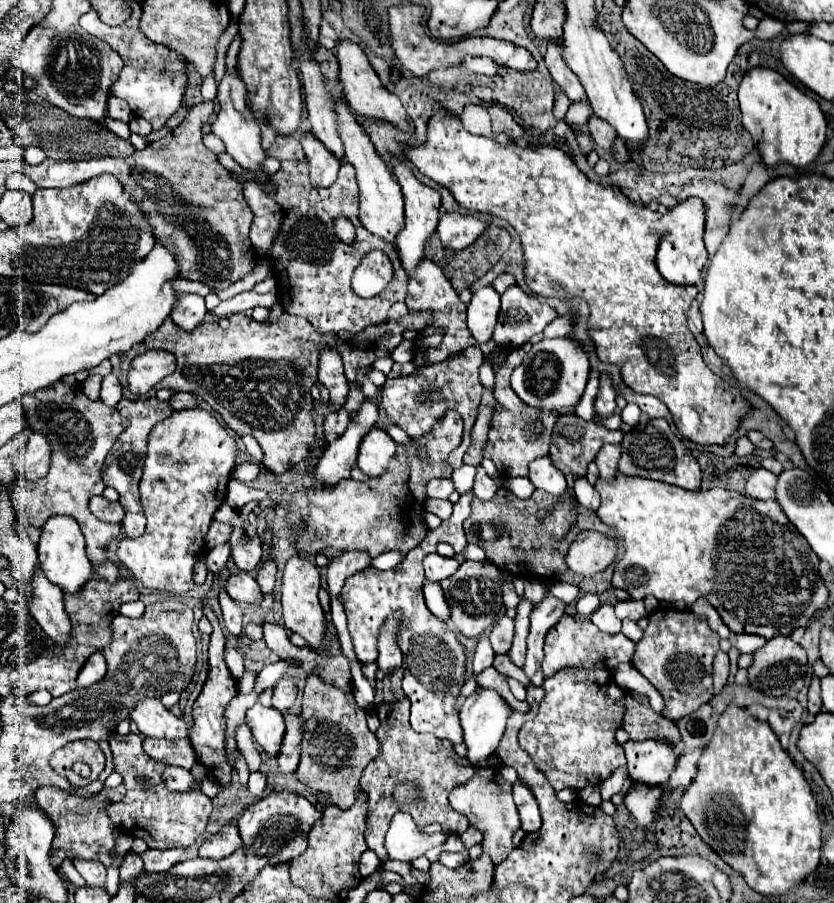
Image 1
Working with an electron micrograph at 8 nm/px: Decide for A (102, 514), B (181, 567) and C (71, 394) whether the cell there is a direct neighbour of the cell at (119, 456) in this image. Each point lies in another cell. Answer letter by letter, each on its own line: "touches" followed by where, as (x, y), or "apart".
A: touches (123, 510)
B: touches (140, 479)
C: touches (106, 457)

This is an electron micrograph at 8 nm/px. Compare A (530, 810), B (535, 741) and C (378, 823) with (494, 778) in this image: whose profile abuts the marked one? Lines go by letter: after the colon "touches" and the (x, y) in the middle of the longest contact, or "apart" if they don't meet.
A: touches (516, 807)
B: apart
C: touches (450, 803)

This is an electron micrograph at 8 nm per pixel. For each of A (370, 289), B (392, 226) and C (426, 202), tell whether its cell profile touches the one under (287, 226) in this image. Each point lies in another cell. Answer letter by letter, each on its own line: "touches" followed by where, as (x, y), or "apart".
A: touches (357, 265)
B: touches (358, 207)
C: touches (400, 261)

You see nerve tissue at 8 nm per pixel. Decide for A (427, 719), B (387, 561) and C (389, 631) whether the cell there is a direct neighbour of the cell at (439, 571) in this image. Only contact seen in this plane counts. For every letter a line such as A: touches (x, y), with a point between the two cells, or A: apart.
A: touches (422, 566)
B: apart
C: apart

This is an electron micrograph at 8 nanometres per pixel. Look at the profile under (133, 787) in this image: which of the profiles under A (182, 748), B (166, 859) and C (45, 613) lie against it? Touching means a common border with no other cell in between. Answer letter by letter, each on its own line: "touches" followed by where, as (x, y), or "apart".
A: touches (150, 755)
B: touches (168, 849)
C: apart

